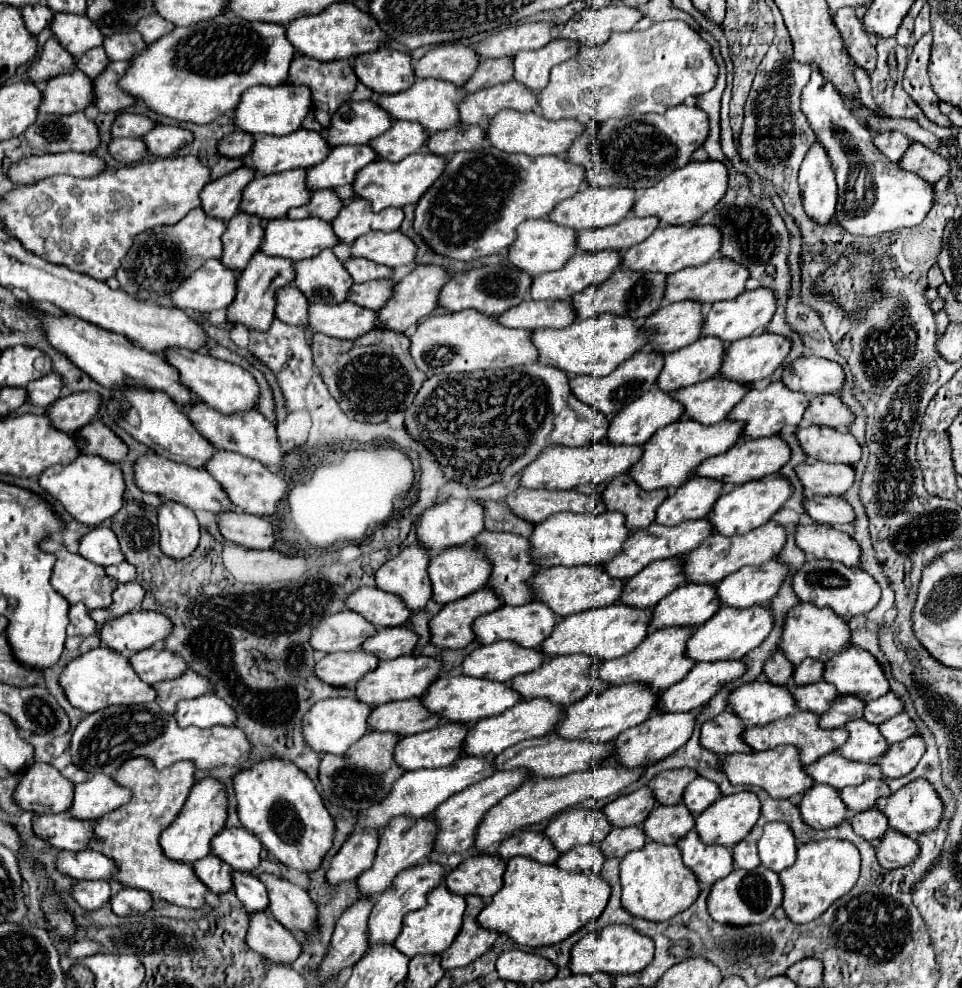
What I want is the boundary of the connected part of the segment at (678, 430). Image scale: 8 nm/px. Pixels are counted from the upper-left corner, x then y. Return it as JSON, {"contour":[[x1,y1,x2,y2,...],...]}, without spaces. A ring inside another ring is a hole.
{"contour":[[682,418,674,424,668,424,666,428,660,428,660,432,654,432,654,436,644,444,644,454,638,464,632,466,632,478,640,484,644,490,658,490,658,488,680,488,684,486,692,476,694,470,708,458,724,454,728,448,732,448,744,434,744,422,734,420,722,420,720,424,700,424,690,418]]}

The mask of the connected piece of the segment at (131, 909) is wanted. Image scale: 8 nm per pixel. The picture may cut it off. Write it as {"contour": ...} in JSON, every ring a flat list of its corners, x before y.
{"contour":[[122,888,116,896,110,898,110,906,114,914,118,916,134,916,134,914,146,914,154,906,154,898,136,888]]}

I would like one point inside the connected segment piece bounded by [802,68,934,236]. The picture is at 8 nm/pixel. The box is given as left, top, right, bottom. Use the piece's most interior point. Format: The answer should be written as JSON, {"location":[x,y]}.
{"location":[875,195]}

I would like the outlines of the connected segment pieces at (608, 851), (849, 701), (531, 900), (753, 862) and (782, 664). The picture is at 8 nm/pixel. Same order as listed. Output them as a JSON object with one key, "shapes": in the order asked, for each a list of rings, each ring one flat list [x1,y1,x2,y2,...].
{"shapes":[[[628,826,628,828,614,828,598,847,606,858,612,856,624,858,628,852,640,850,644,844,646,844,644,830,640,826]],[[840,696,832,708,820,716,820,726,822,728,844,728,846,722,862,718,866,702,862,702,856,696]],[[526,856,508,860,504,886,478,914,478,924,488,930,508,934,514,942,530,948,558,944,586,922,596,920,610,898,610,884,602,876,568,872,556,864,540,864]],[[752,840,738,842,732,850,732,856,734,856,734,864,738,868,752,870,752,868,760,866,760,856,758,856,758,850,756,850,756,842,752,842]],[[776,650,776,652,770,656,770,660,766,662,764,674,768,676,768,680,770,680,772,684,786,686,786,684,790,682,792,674,794,674,794,664,788,662,788,658,786,658,780,650]]]}

